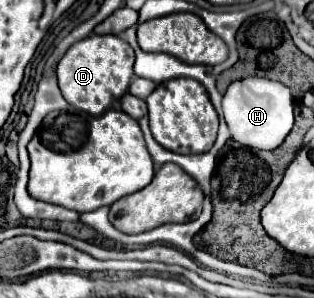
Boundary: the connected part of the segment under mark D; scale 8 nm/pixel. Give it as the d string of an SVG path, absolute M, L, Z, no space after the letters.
M91 35L71 45L61 57L57 64L57 78L59 89L71 107L99 117L111 109L115 99L121 99L121 95L127 93L133 79L133 49L127 41L115 35Z

